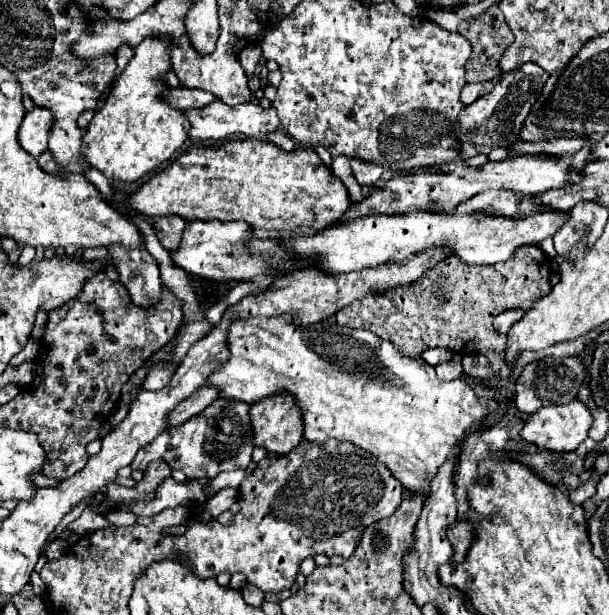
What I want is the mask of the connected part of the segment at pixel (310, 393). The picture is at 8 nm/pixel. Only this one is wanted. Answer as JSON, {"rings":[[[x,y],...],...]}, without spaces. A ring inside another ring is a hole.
{"rings":[[[289,315],[281,317],[253,317],[237,319],[229,327],[227,347],[231,357],[207,377],[207,385],[213,385],[221,399],[233,399],[243,403],[257,403],[277,393],[289,393],[295,399],[303,417],[303,437],[313,443],[327,439],[349,441],[367,453],[375,455],[409,491],[421,491],[427,495],[431,479],[437,469],[449,457],[453,443],[461,439],[463,429],[469,423],[477,423],[491,411],[497,411],[495,399],[481,399],[463,379],[441,381],[435,367],[421,357],[409,357],[397,351],[389,341],[379,339],[365,329],[339,327],[335,319],[325,319],[315,325],[295,325]]]}

